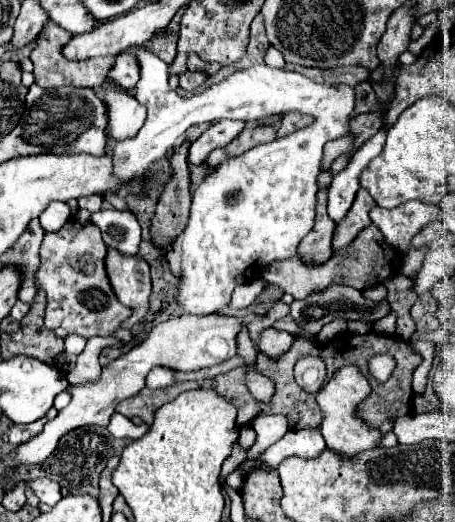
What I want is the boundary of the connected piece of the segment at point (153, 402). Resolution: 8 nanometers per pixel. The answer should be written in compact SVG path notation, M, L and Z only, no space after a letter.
M178 382L178 384L172 384L170 388L164 388L164 390L142 388L140 394L136 394L136 396L120 402L116 406L116 412L124 414L126 418L140 416L146 424L152 424L156 408L160 408L166 402L172 402L178 394L182 394L186 390L196 390L196 388L200 388L198 382Z

